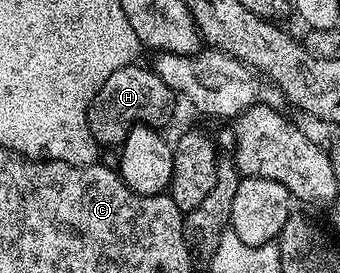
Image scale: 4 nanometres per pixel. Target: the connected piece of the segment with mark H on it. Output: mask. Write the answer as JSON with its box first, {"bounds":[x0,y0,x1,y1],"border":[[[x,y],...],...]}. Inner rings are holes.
{"bounds":[88,63,176,146],"border":[[[139,63],[127,64],[122,70],[114,70],[106,82],[102,82],[102,90],[94,98],[88,111],[88,125],[94,134],[96,143],[101,146],[119,146],[123,144],[131,128],[144,125],[157,130],[172,120],[172,111],[176,108],[176,93],[158,78],[151,67],[140,68]]]}

